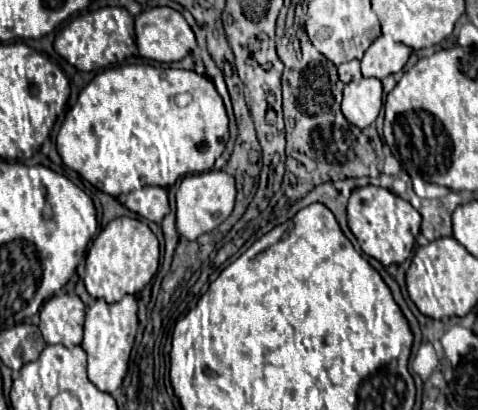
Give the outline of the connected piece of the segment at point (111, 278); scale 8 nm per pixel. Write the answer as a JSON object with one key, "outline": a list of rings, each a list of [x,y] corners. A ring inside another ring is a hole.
{"outline":[[[118,217],[110,221],[90,245],[86,257],[84,285],[92,297],[116,303],[124,295],[140,293],[156,275],[158,261],[160,261],[158,239],[150,231],[150,227],[140,219]]]}

